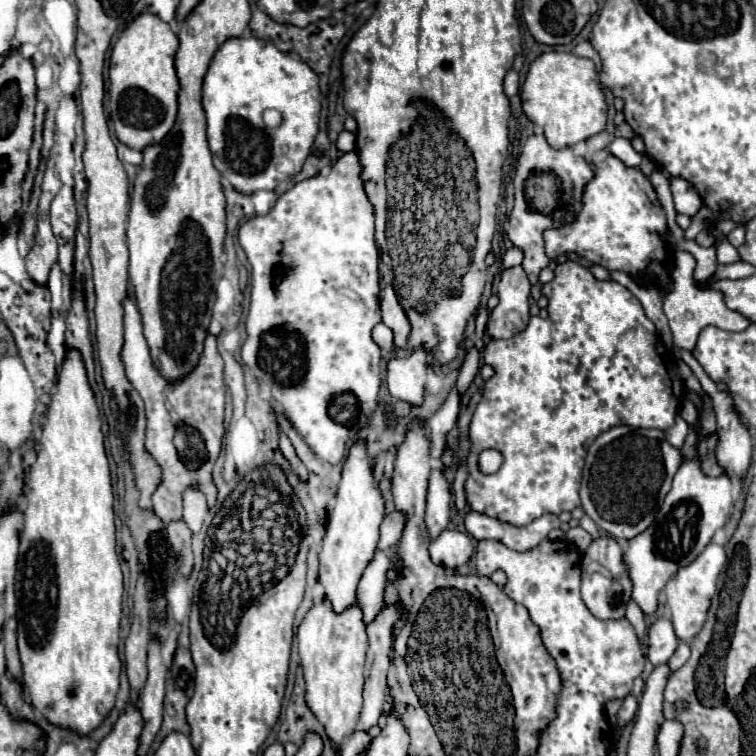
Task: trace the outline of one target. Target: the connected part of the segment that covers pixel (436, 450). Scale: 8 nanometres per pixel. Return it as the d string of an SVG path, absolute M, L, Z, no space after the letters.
M454 388L448 394L442 408L432 418L426 420L426 434L428 434L428 440L430 440L430 456L434 460L438 460L442 456L442 452L444 452L446 436L456 426L458 410L460 410L460 396L458 396L458 392Z

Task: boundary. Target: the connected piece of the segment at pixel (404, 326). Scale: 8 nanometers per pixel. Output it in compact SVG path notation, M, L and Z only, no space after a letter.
M386 286L382 290L380 306L382 306L384 324L394 332L394 348L404 348L408 340L408 332L410 332L410 322L406 318L406 312L398 304L398 298L392 286Z

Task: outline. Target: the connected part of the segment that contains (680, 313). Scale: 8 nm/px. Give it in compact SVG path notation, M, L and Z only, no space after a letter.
M676 252L674 254L674 270L672 270L672 290L664 296L664 314L668 318L670 330L674 334L674 346L692 350L696 344L696 338L702 328L706 326L718 326L722 330L732 330L732 332L742 332L750 326L750 322L740 316L738 312L732 312L726 308L724 298L716 298L716 290L700 290L692 278L694 274L696 260L690 252Z

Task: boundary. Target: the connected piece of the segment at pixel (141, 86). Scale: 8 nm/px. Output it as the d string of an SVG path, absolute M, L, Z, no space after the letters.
M140 14L120 34L110 56L110 120L114 134L122 144L132 150L144 150L150 144L158 144L174 126L178 112L178 78L174 74L174 54L178 50L178 36L170 24L162 22L156 14Z

